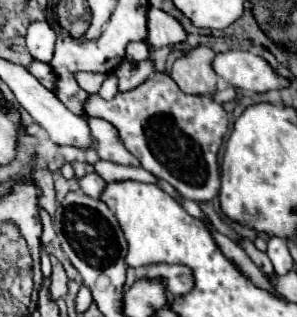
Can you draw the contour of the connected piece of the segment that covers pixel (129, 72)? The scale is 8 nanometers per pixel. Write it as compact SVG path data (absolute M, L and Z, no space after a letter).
M122 61L120 67L116 69L116 75L118 75L118 91L124 93L124 91L130 91L130 89L138 87L138 85L144 83L152 73L154 73L152 65Z

